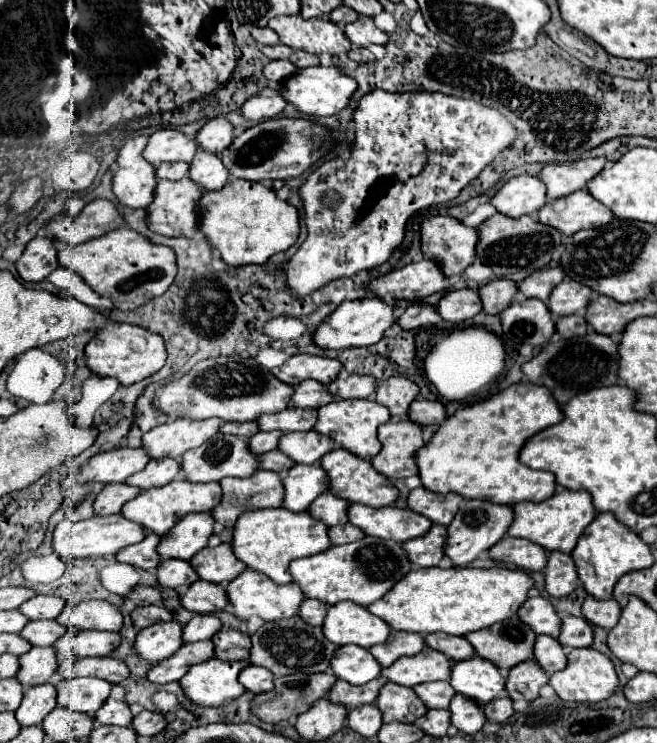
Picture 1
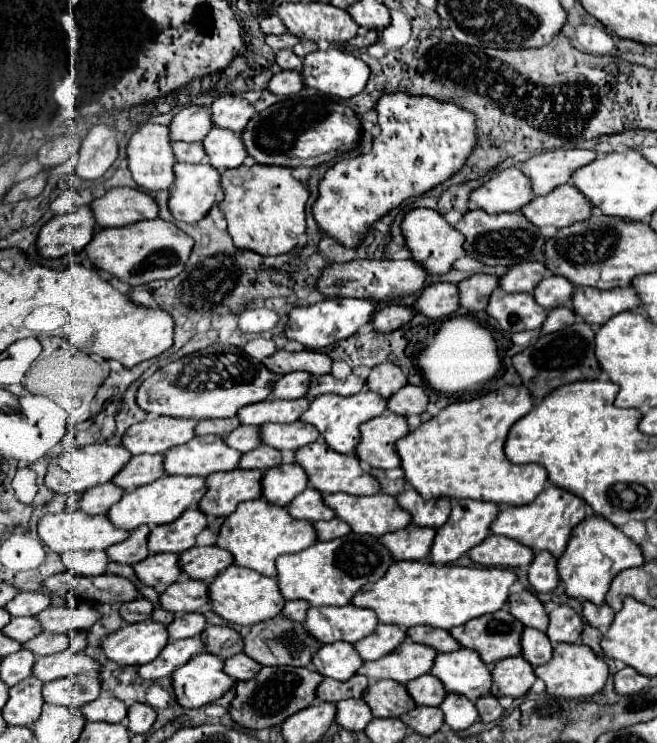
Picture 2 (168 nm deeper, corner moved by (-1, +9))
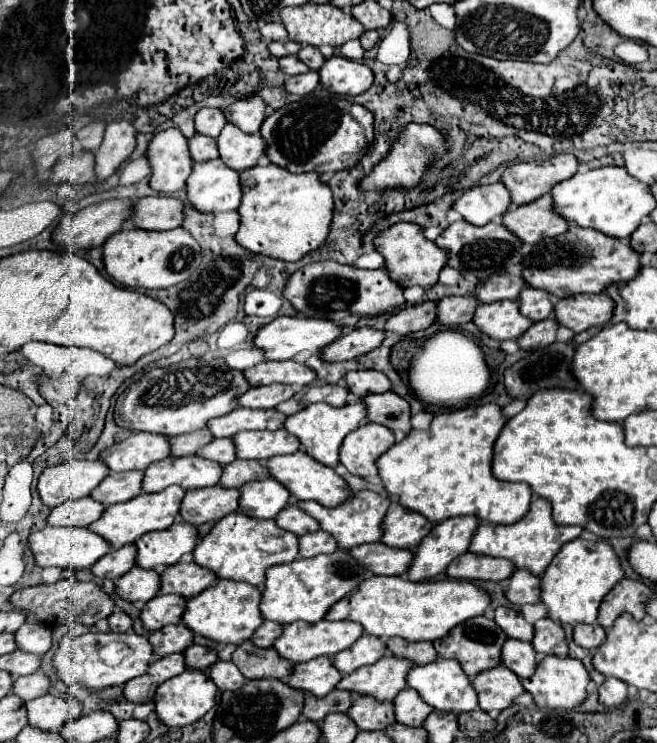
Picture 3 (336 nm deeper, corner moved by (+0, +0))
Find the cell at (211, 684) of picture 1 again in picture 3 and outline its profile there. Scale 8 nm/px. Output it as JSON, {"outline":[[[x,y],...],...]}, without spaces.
{"outline":[[[185,669],[181,675],[165,681],[161,687],[157,687],[157,691],[153,695],[155,715],[167,727],[187,727],[187,725],[199,721],[215,705],[215,693],[217,693],[217,687],[213,685],[211,677],[205,671]]]}

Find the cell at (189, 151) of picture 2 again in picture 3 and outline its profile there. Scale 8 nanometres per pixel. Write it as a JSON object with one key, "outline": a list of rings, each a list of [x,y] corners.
{"outline":[[[195,133],[193,139],[189,139],[189,149],[191,149],[191,157],[193,161],[209,161],[219,157],[219,149],[217,149],[217,139],[213,137],[205,137],[203,133]]]}

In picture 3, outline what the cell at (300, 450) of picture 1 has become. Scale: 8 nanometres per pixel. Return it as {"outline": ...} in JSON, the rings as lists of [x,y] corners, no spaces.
{"outline":[[[285,429],[235,433],[233,445],[237,459],[255,459],[255,461],[267,461],[273,455],[293,453],[299,451],[301,447],[299,439],[287,433]]]}

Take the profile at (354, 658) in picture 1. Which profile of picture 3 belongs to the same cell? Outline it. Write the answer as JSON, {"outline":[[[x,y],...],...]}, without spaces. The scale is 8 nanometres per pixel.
{"outline":[[[317,657],[313,661],[293,665],[293,671],[287,679],[287,685],[299,689],[313,697],[325,697],[341,681],[341,673],[333,669],[329,657]]]}

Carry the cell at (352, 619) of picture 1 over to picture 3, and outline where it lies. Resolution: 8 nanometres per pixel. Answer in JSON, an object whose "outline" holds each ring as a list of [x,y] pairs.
{"outline":[[[295,621],[293,625],[285,625],[281,637],[273,641],[273,649],[279,653],[279,657],[291,661],[291,663],[305,663],[315,657],[327,655],[333,657],[335,653],[349,649],[359,637],[363,635],[361,625],[353,621],[317,621],[317,623],[305,623],[305,621]]]}

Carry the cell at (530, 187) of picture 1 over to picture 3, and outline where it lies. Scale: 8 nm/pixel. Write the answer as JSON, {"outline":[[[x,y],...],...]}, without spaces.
{"outline":[[[497,181],[465,191],[453,203],[453,209],[457,209],[457,213],[461,213],[461,217],[471,225],[487,225],[491,221],[499,221],[501,215],[509,209],[509,205],[511,195],[505,185]]]}

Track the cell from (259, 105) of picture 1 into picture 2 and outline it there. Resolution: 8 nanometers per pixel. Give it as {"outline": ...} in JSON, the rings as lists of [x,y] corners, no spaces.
{"outline":[[[284,70],[272,76],[272,80],[268,82],[268,90],[276,96],[290,96],[300,92],[302,88],[302,74],[294,72],[294,70]]]}

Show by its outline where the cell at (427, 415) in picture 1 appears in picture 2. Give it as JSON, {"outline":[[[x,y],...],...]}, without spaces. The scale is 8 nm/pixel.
{"outline":[[[404,386],[400,388],[390,400],[388,400],[388,410],[400,416],[410,416],[410,414],[422,414],[428,408],[428,396],[424,388],[420,386]]]}

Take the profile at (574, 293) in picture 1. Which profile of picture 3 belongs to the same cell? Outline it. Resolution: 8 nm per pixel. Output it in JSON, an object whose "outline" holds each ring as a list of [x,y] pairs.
{"outline":[[[525,287],[521,291],[521,297],[517,297],[517,303],[521,307],[521,315],[529,317],[531,321],[543,321],[553,313],[553,301],[549,293],[541,289]]]}

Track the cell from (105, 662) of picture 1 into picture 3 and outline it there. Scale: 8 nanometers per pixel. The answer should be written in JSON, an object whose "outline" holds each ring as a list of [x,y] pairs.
{"outline":[[[41,671],[27,675],[27,677],[17,677],[13,681],[13,689],[11,689],[11,693],[21,697],[25,703],[45,695],[47,691],[49,691],[49,679]]]}

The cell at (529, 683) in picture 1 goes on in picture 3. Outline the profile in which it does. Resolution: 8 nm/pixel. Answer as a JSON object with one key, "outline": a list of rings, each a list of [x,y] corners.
{"outline":[[[497,665],[493,669],[487,669],[485,673],[479,673],[471,681],[471,685],[477,691],[479,707],[487,713],[511,707],[513,699],[525,693],[519,677],[513,675],[509,669],[505,669],[505,665]]]}

